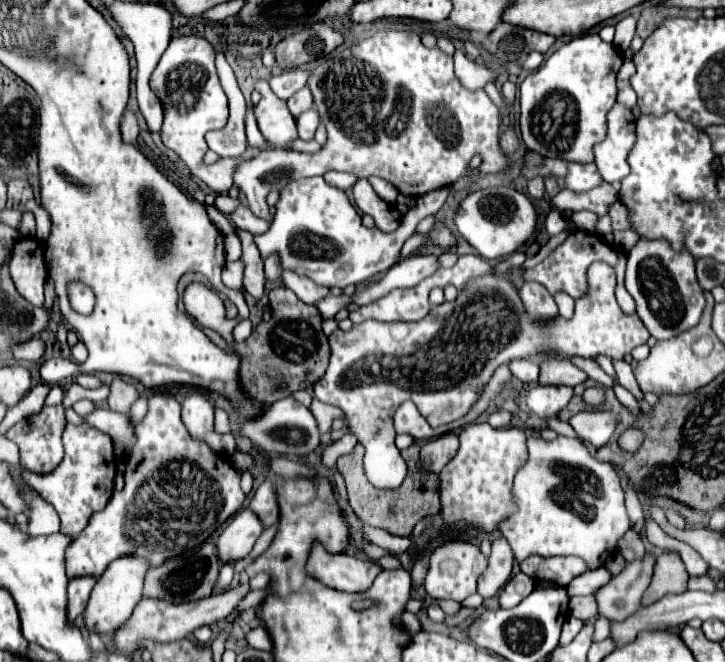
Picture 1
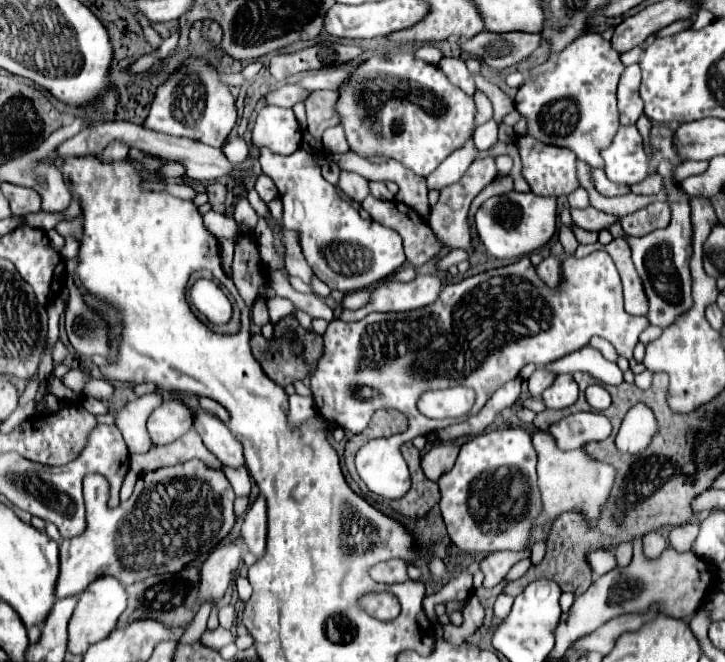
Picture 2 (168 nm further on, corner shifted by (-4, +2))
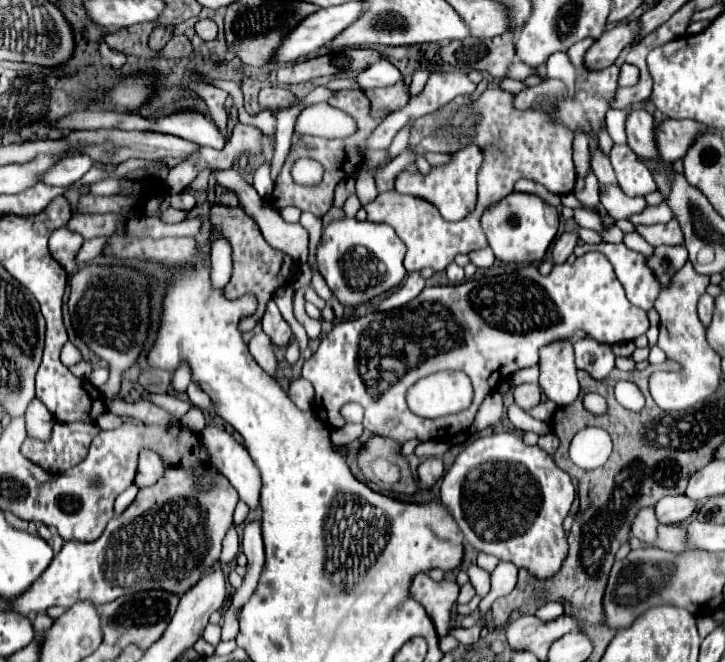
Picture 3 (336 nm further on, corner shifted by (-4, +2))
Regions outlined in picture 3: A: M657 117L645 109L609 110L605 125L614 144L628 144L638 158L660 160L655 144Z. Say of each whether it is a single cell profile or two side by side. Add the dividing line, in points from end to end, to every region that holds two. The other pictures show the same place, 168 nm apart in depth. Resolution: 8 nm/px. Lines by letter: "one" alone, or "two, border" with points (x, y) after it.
A: two, border (628, 110), (624, 120), (626, 143)

